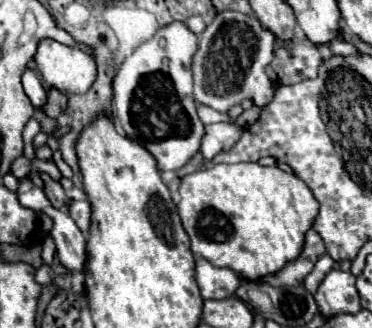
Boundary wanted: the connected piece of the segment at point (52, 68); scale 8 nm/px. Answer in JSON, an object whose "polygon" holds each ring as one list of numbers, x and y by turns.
{"polygon":[[44,39,36,53,38,71,44,81,64,95,86,93,96,81,96,63,80,49]]}

